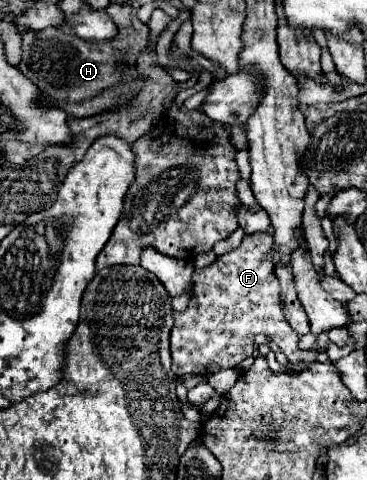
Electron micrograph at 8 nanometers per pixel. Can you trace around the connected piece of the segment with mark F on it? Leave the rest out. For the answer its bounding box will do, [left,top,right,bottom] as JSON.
[171,234,317,376]

